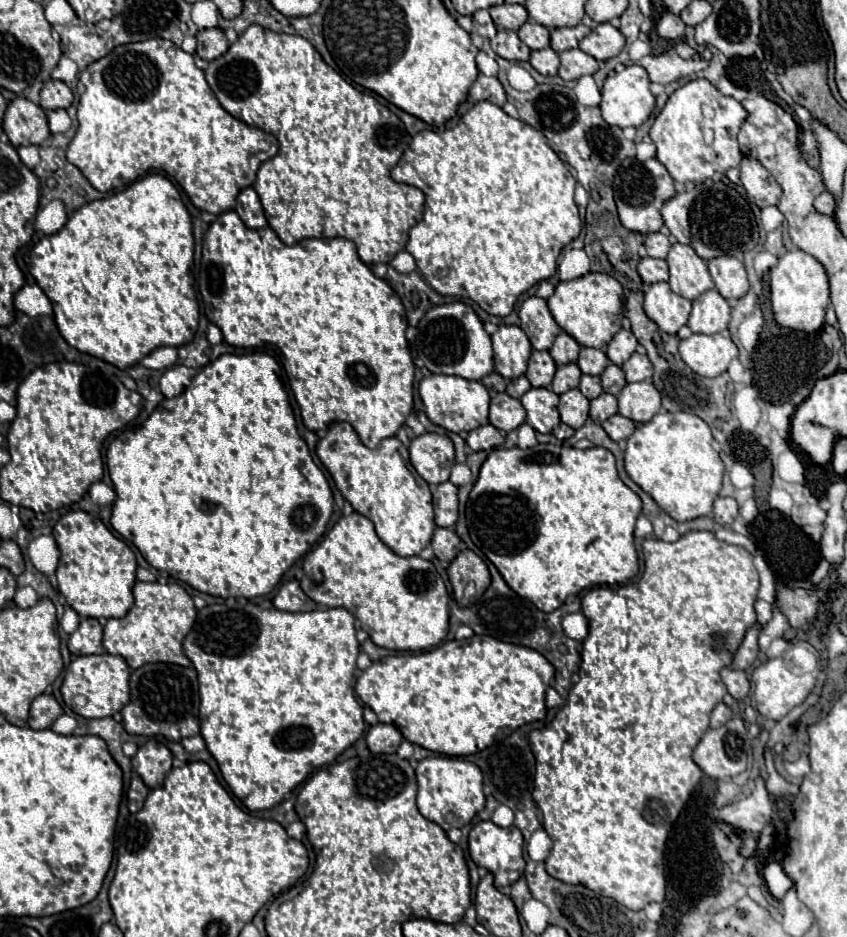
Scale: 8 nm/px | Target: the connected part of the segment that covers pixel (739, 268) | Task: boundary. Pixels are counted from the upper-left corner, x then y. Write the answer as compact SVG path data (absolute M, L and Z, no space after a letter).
M723 255L723 257L709 259L707 263L715 287L725 299L739 299L749 291L747 271L739 259Z

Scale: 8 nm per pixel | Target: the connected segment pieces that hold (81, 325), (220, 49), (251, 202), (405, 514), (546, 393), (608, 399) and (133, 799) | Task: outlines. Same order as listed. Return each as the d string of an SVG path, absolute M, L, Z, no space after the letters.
M151 173L111 197L79 207L61 231L45 235L33 247L29 273L51 299L55 323L71 347L127 369L157 347L179 347L193 339L199 321L199 303L189 273L191 263L191 215L177 187L165 175Z
M203 29L197 33L197 55L205 61L213 61L221 57L229 49L229 41L223 29Z
M247 187L237 195L235 211L237 211L237 215L241 215L243 223L247 227L251 227L251 229L261 229L261 227L267 225L263 205L261 205L261 201L259 201L259 197L257 197L253 187Z
M335 423L331 425L329 433L317 443L317 455L321 463L327 467L331 473L337 489L343 493L343 497L353 505L353 509L367 519L375 523L375 531L381 537L385 545L389 545L397 555L401 557L411 557L419 555L431 541L435 521L433 521L433 501L431 501L431 491L425 481L419 481L417 475L405 465L401 453L397 451L395 445L381 445L375 449L365 447L353 427L349 423Z
M541 387L541 389L529 389L523 397L521 403L527 411L527 421L535 431L539 433L551 433L551 429L555 425L561 423L559 419L559 395L555 395L553 391Z
M601 393L597 399L591 401L591 419L595 423L603 423L605 419L609 419L611 415L617 413L617 397L609 395L609 393Z
M133 775L129 791L127 791L127 803L129 803L131 813L137 813L143 807L147 793L149 793L149 787L143 783L143 779L139 775Z

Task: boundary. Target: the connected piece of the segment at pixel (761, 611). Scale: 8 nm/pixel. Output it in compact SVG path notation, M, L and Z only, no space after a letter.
M757 601L755 603L755 611L757 611L757 623L761 625L761 627L765 627L769 621L771 621L771 615L773 615L773 607L769 605L769 603L765 603L765 601Z

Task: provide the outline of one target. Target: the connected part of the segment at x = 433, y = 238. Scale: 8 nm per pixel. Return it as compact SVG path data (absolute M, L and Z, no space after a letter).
M479 101L473 105L473 109L469 109L461 121L457 123L457 127L453 127L451 131L445 133L435 133L435 131L421 131L413 137L409 149L403 153L403 157L399 159L399 163L391 169L391 177L399 183L407 183L413 185L417 189L421 189L425 193L425 211L423 211L423 219L409 231L409 243L407 243L407 251L415 257L417 267L421 271L421 275L425 277L425 281L441 295L451 295L451 297L463 297L463 299L471 299L475 301L483 311L497 315L497 317L505 317L513 311L515 301L519 299L519 295L523 295L527 289L531 289L535 283L545 281L549 277L555 275L557 271L557 259L561 249L579 237L581 233L581 219L579 219L579 209L575 203L575 177L571 175L571 171L563 165L563 161L559 159L559 155L549 147L545 135L541 135L541 131L537 131L535 127L527 125L521 119L513 119L509 117L501 107L489 103L489 101Z

